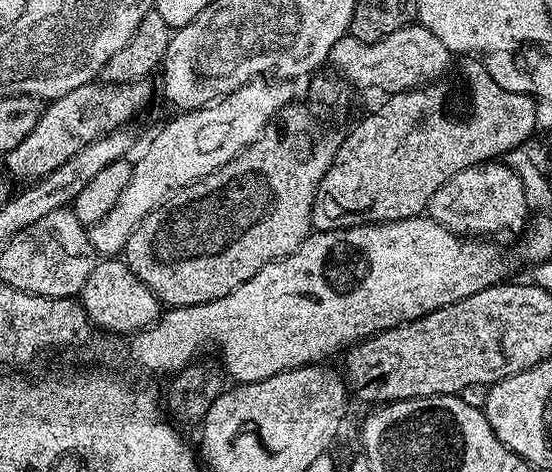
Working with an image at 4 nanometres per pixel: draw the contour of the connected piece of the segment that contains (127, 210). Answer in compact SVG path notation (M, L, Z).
M259 77L245 83L240 89L228 93L209 107L197 107L194 111L177 114L176 119L164 124L155 133L154 140L143 149L142 156L138 160L133 160L128 185L120 193L119 200L100 222L89 228L90 240L95 252L102 257L121 256L126 250L128 237L136 229L136 225L140 225L140 221L148 217L148 213L155 211L160 204L165 203L170 196L184 189L188 184L208 177L208 173L212 173L220 165L228 165L232 157L236 157L245 147L252 145L252 141L256 141L260 133L264 133L264 129L274 122L278 114L289 103L295 102L294 87L295 84L290 81L271 81L269 78Z

